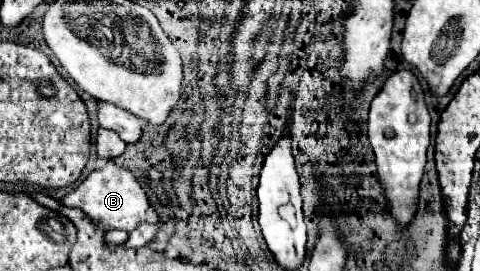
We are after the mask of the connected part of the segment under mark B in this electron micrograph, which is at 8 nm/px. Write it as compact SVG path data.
M111 160L105 164L105 168L93 170L75 190L71 190L59 202L63 206L83 210L85 216L89 216L93 228L97 228L103 234L109 230L131 232L139 224L155 224L159 220L157 212L149 206L149 200L141 188L141 184L137 182L137 178L129 170L113 164Z

